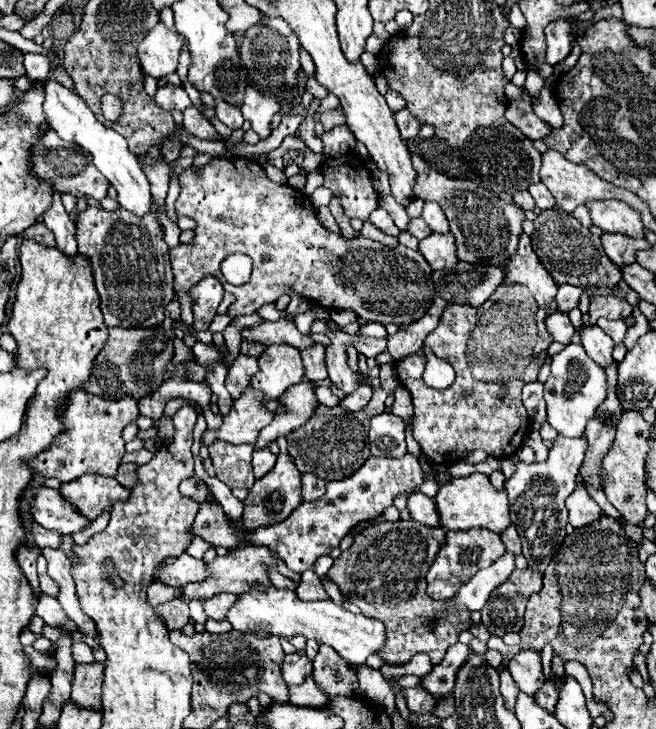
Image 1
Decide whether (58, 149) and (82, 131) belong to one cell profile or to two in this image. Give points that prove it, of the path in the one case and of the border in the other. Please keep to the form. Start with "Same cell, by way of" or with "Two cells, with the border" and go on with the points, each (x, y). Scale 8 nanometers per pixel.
Two cells, with the border (46, 128), (54, 130), (62, 140), (73, 142), (81, 146), (81, 149), (87, 150), (91, 154), (92, 164), (108, 179), (111, 186)

